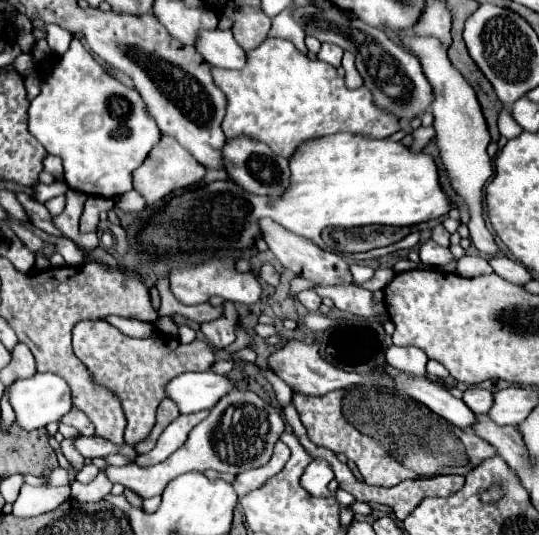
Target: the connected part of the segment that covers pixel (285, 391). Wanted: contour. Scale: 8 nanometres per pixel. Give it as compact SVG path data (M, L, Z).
M263 369L261 371L267 379L269 379L269 383L273 385L273 389L275 389L275 395L277 395L277 399L279 399L279 403L281 405L287 405L289 403L289 399L293 397L293 391L291 391L291 387L283 381L283 379L279 379L273 371L267 371L267 369Z

